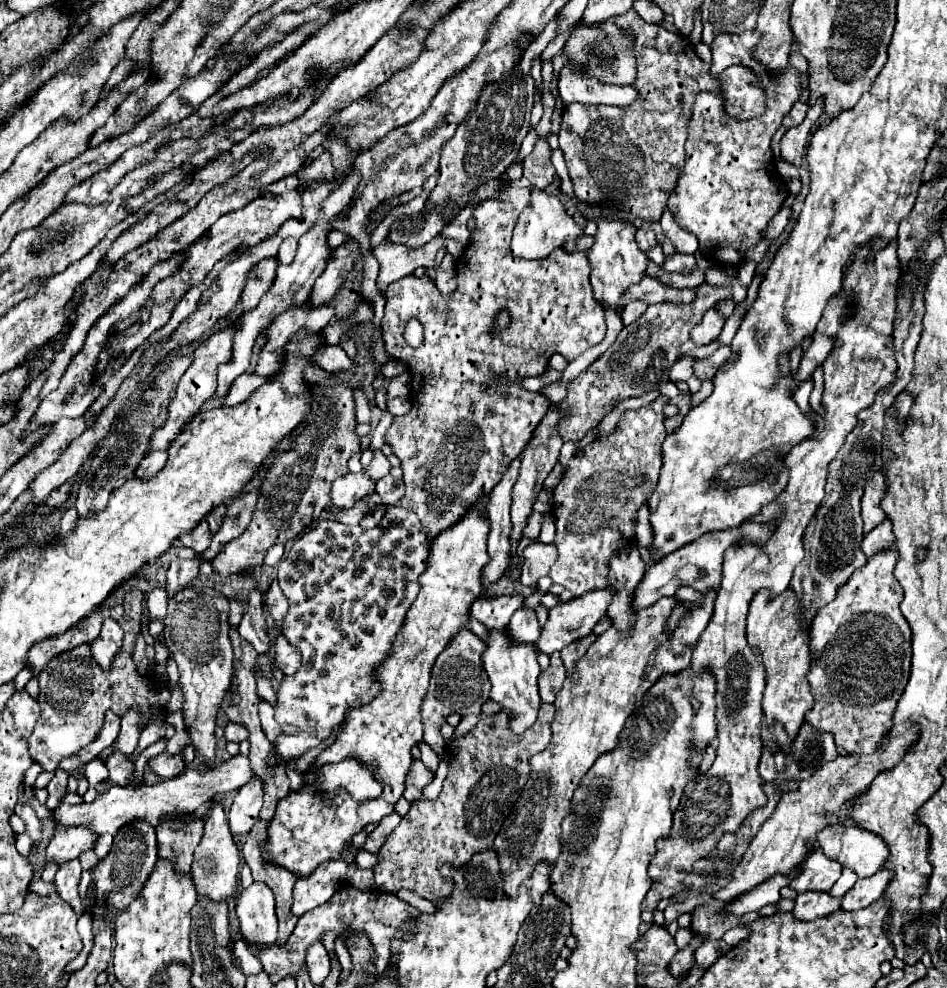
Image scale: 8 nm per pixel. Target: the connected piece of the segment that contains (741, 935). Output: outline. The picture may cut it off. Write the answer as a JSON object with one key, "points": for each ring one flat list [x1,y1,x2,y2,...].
{"points":[[735,927,730,929,723,936,723,940,730,946,738,945,743,939,747,939,749,930,745,927]]}

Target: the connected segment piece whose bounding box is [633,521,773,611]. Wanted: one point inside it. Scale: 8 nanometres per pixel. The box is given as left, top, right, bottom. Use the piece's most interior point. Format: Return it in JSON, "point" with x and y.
{"point":[698,564]}

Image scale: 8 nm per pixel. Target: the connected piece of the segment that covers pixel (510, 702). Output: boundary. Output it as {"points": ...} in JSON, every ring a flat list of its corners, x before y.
{"points":[[491,631,491,639,487,639,487,645,489,649,483,653,483,667,493,685,491,699,509,711,509,727,513,729,513,733,525,733,537,721,537,713,541,707,541,697,537,689,541,667,537,663,535,649,533,645,511,643,505,631]]}

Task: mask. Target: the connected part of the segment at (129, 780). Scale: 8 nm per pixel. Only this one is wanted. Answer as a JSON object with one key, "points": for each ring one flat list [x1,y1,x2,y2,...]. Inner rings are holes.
{"points":[[113,751,107,761,105,761,105,767,109,769,109,781,115,783,115,785,139,785,135,783,135,761,121,753,121,751]]}

